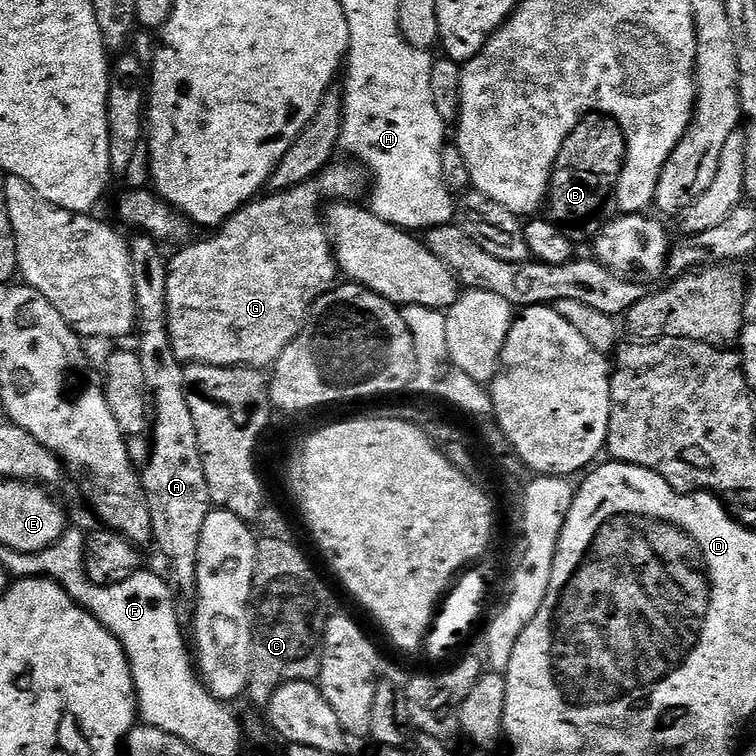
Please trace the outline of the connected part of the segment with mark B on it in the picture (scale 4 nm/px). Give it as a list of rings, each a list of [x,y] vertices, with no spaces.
[[[601,112],[586,113],[578,122],[578,126],[570,130],[566,142],[562,142],[562,150],[558,150],[558,158],[552,167],[552,180],[548,183],[546,218],[551,224],[564,231],[572,239],[573,245],[580,246],[583,240],[595,241],[599,236],[601,228],[610,216],[607,204],[610,204],[613,199],[620,171],[624,169],[625,158],[626,142],[622,134],[622,126],[618,126],[614,117]]]

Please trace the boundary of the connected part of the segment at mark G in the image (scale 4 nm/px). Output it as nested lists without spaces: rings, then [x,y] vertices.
[[[333,162],[327,168],[323,168],[312,180],[307,180],[302,186],[294,186],[285,192],[273,192],[261,195],[259,198],[247,203],[235,212],[230,219],[209,240],[197,239],[186,248],[179,249],[169,259],[168,277],[166,278],[166,306],[168,307],[168,333],[172,349],[178,359],[185,365],[195,366],[197,364],[208,364],[211,368],[255,368],[257,370],[268,370],[275,365],[276,360],[290,346],[293,338],[304,329],[304,319],[314,306],[318,298],[337,287],[338,265],[336,256],[332,252],[332,245],[328,238],[328,230],[322,219],[322,209],[326,202],[356,202],[359,196],[366,192],[366,172],[359,163],[344,162],[339,164]]]

